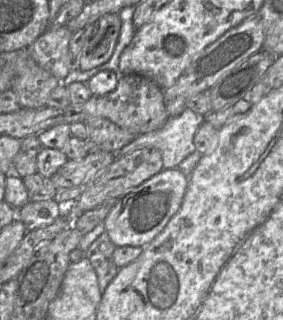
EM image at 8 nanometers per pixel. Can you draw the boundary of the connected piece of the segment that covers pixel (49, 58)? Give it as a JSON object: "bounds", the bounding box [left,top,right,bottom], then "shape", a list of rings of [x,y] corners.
{"bounds":[27,25,74,81],"shape":[[[66,25],[48,28],[27,48],[41,68],[63,81],[74,68],[74,60],[69,50],[72,36],[73,32]]]}

